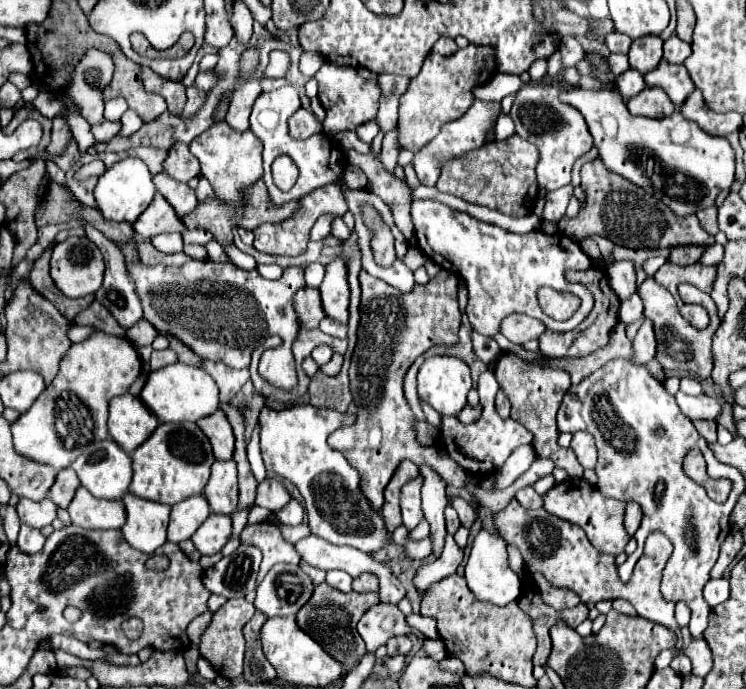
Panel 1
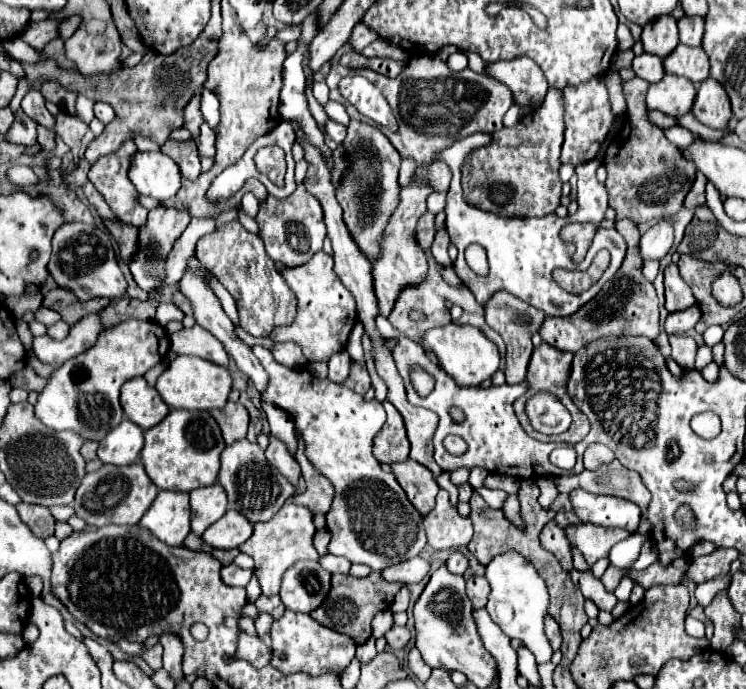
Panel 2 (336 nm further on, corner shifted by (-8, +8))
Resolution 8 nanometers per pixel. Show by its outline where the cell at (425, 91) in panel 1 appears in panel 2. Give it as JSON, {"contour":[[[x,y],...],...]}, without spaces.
{"contour":[[[405,158],[401,162],[401,170],[399,170],[399,184],[407,186],[411,182],[413,174],[415,174],[415,162],[411,162],[411,158]]]}

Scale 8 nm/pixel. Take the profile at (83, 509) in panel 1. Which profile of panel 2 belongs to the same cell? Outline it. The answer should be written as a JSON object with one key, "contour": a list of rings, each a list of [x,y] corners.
{"contour":[[[141,462],[129,464],[129,466],[103,464],[99,470],[89,472],[81,480],[81,486],[77,488],[77,494],[71,506],[75,508],[75,514],[91,526],[105,526],[105,524],[133,526],[133,524],[139,524],[139,520],[155,500],[157,492],[159,488],[149,480]]]}

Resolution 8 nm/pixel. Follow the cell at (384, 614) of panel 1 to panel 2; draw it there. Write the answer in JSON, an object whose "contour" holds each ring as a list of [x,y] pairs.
{"contour":[[[383,610],[373,618],[373,636],[375,638],[383,638],[387,634],[387,630],[391,630],[393,626],[393,612],[391,610]]]}

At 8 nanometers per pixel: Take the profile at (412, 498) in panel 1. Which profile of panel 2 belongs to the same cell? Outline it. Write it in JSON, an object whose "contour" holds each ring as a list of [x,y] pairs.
{"contour":[[[439,490],[435,508],[423,516],[423,526],[427,530],[427,542],[435,550],[457,550],[467,546],[473,536],[473,526],[469,518],[461,518],[449,504],[447,490]]]}

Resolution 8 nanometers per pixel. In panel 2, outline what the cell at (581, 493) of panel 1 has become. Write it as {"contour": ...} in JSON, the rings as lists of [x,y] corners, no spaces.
{"contour":[[[575,488],[569,494],[569,500],[581,522],[593,522],[599,526],[617,526],[625,528],[631,534],[637,532],[639,528],[641,510],[633,502],[627,502],[623,498],[591,494],[583,488]]]}

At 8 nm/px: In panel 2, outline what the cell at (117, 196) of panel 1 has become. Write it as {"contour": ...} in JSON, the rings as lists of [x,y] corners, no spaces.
{"contour":[[[137,152],[131,160],[129,180],[139,194],[167,200],[181,188],[179,166],[163,152]]]}

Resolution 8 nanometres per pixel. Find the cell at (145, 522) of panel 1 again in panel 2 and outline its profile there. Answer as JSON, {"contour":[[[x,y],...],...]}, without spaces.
{"contour":[[[161,490],[141,518],[141,526],[169,546],[181,546],[189,534],[189,494]]]}

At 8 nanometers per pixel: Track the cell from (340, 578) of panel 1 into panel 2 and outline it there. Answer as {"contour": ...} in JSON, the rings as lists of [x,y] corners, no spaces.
{"contour":[[[331,554],[319,558],[319,564],[321,564],[325,570],[329,570],[331,574],[335,574],[335,572],[339,572],[339,574],[347,574],[349,568],[351,568],[351,562],[349,562],[347,558],[331,556]]]}

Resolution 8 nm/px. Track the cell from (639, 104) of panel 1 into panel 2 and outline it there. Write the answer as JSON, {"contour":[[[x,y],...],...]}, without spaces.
{"contour":[[[665,74],[663,80],[649,86],[647,106],[661,110],[669,116],[683,116],[691,110],[695,100],[695,86],[681,76]]]}

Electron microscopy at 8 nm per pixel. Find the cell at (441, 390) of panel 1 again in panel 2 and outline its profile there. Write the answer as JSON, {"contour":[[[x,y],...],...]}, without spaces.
{"contour":[[[451,322],[441,328],[431,328],[421,336],[419,344],[427,352],[435,354],[439,366],[457,382],[457,386],[479,386],[483,380],[491,378],[499,368],[497,346],[491,340],[487,340],[479,328],[473,326],[459,326]]]}

